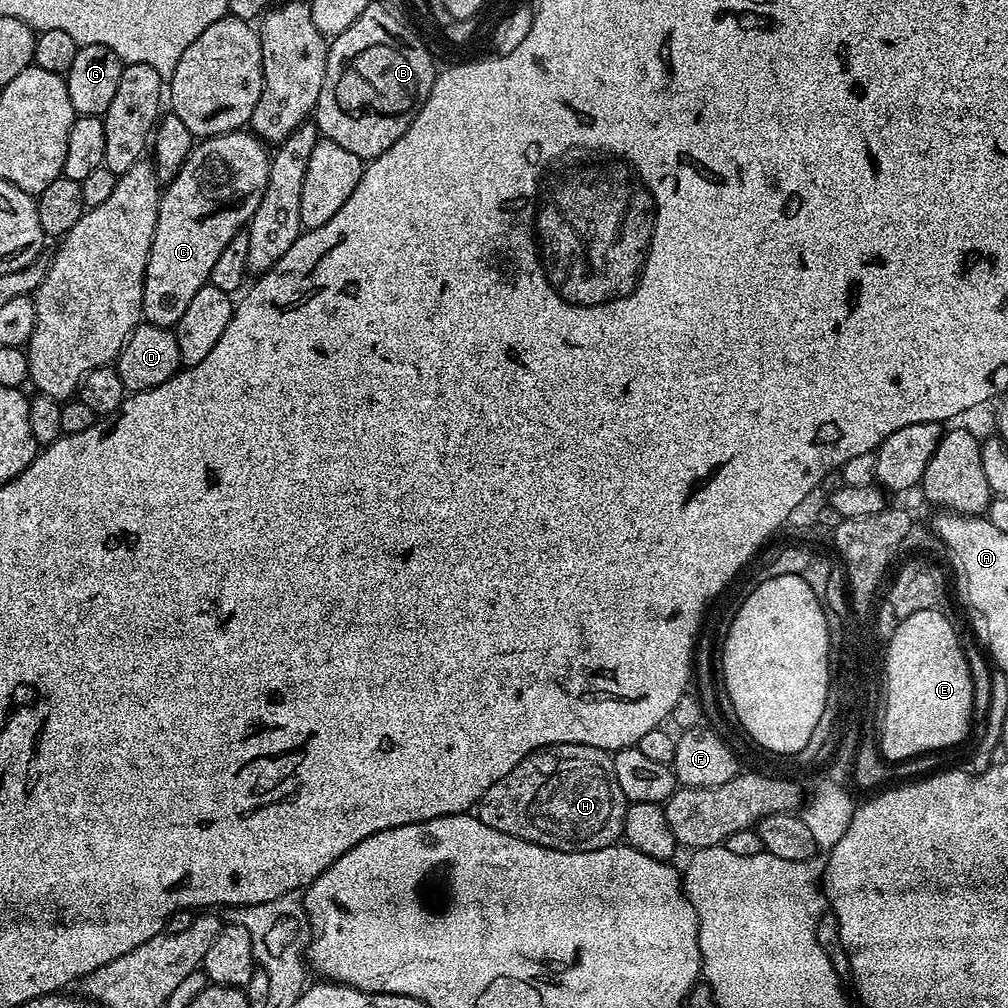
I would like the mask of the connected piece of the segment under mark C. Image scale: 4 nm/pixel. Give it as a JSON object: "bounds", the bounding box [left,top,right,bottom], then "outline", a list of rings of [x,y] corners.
{"bounds":[142,131,271,329],"outline":[[[251,131],[227,132],[193,143],[186,162],[182,162],[182,170],[178,170],[176,177],[160,193],[158,226],[154,226],[154,242],[146,262],[142,294],[142,316],[147,323],[175,329],[182,314],[186,314],[186,306],[190,306],[194,294],[198,294],[198,290],[209,283],[210,270],[214,270],[218,254],[226,250],[234,237],[241,235],[254,210],[258,210],[258,202],[262,202],[271,169],[269,149]]]}

